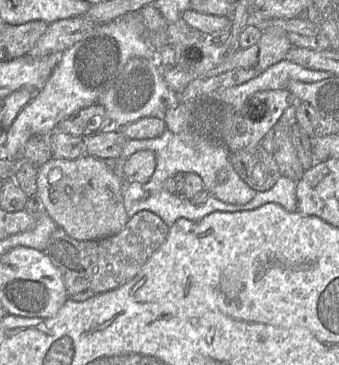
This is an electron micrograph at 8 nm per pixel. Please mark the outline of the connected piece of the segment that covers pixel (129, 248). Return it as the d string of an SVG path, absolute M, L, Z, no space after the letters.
M142 210L132 216L118 234L101 240L76 240L62 228L57 228L43 252L61 272L68 299L80 302L132 280L163 244L169 229L157 214Z

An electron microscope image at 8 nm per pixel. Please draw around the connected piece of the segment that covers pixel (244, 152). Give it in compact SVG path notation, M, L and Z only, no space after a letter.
M260 143L230 152L229 161L240 178L257 192L272 188L282 175L273 154Z

